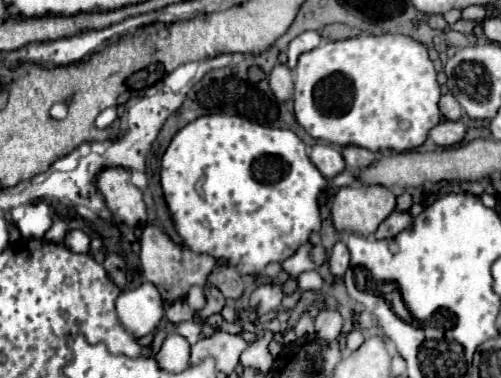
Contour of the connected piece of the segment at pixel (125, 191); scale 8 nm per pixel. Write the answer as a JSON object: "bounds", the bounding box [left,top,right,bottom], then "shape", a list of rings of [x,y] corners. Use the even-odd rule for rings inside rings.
{"bounds":[96,167,148,227],"shape":[[[106,167],[96,175],[96,187],[102,193],[108,209],[124,225],[142,227],[148,221],[142,191],[130,183],[126,167]]]}

